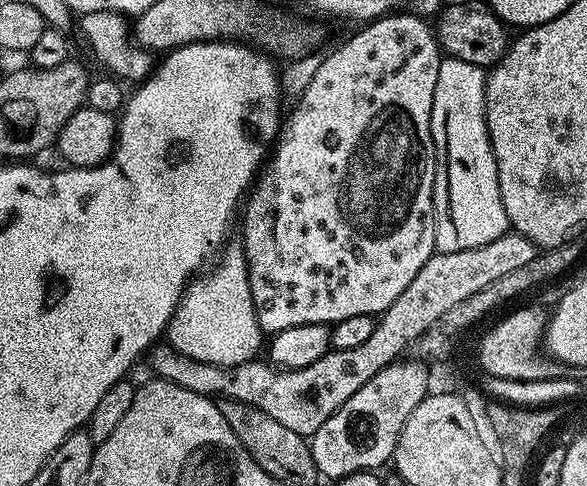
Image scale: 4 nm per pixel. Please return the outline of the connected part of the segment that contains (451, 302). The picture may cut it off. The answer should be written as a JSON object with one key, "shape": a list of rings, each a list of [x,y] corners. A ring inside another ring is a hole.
{"shape":[[[506,233],[495,237],[495,241],[487,241],[487,245],[479,245],[479,249],[463,249],[455,253],[446,251],[434,253],[415,273],[415,281],[395,297],[393,304],[381,312],[375,325],[375,333],[363,341],[356,349],[330,349],[319,361],[311,361],[311,365],[303,365],[303,369],[286,371],[273,366],[268,361],[254,357],[247,363],[220,367],[203,361],[195,361],[170,347],[168,342],[161,341],[149,348],[147,360],[152,374],[159,379],[166,379],[175,385],[183,385],[183,389],[191,389],[191,393],[224,397],[236,402],[243,402],[255,409],[262,410],[268,416],[275,418],[280,424],[292,432],[304,437],[312,437],[319,425],[331,417],[379,369],[389,363],[396,363],[406,354],[405,346],[413,343],[421,334],[428,332],[451,309],[459,305],[459,301],[471,297],[471,293],[479,293],[491,285],[491,281],[499,281],[511,269],[519,269],[527,265],[539,254],[538,248],[527,237],[516,233]]]}

